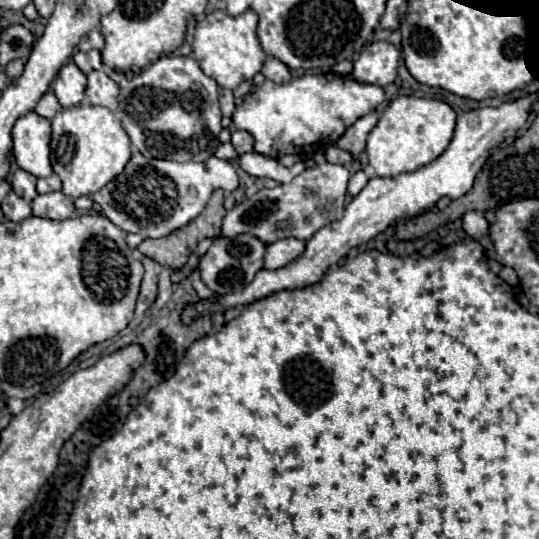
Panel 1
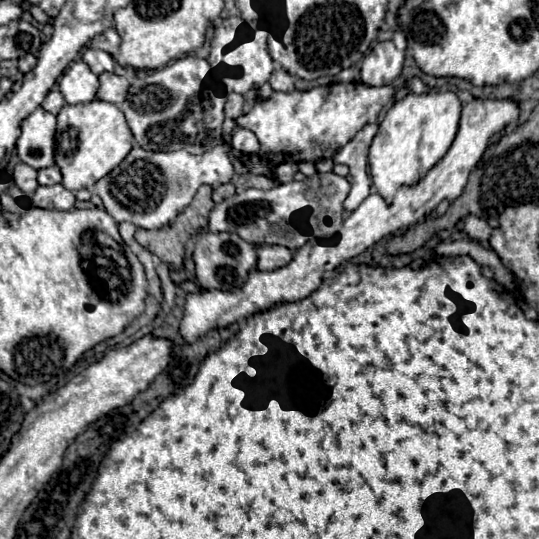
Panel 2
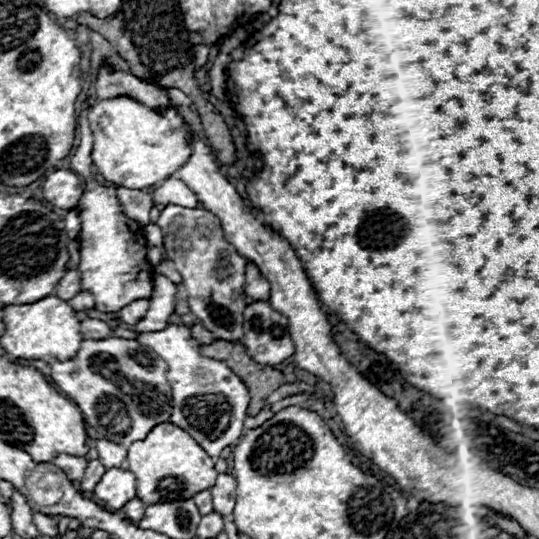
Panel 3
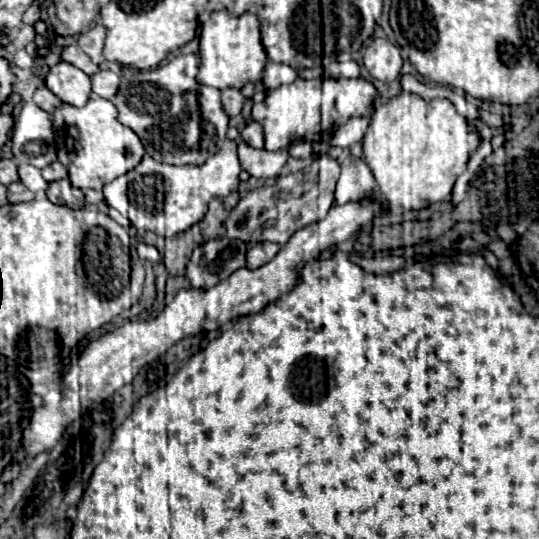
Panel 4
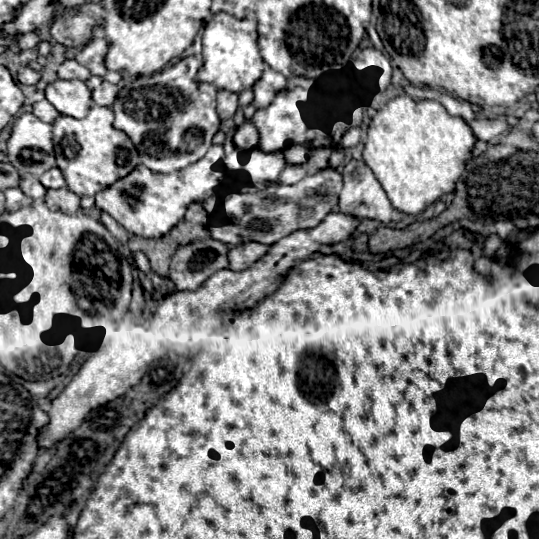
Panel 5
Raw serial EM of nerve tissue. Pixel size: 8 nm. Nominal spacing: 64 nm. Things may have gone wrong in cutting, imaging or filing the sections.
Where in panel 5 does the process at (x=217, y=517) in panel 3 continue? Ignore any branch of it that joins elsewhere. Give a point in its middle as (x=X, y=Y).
(x=30, y=185)

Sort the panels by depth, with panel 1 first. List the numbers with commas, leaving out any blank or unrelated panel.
1, 2, 3, 4, 5

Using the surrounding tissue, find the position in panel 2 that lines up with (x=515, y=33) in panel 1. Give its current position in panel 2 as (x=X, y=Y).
(x=523, y=15)

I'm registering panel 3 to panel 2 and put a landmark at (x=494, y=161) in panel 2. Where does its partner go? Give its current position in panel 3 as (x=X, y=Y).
(x=144, y=57)

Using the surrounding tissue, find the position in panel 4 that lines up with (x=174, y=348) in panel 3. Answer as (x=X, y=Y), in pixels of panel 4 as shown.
(x=219, y=172)

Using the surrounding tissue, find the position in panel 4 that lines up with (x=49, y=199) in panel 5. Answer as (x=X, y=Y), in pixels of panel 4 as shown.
(x=53, y=193)

